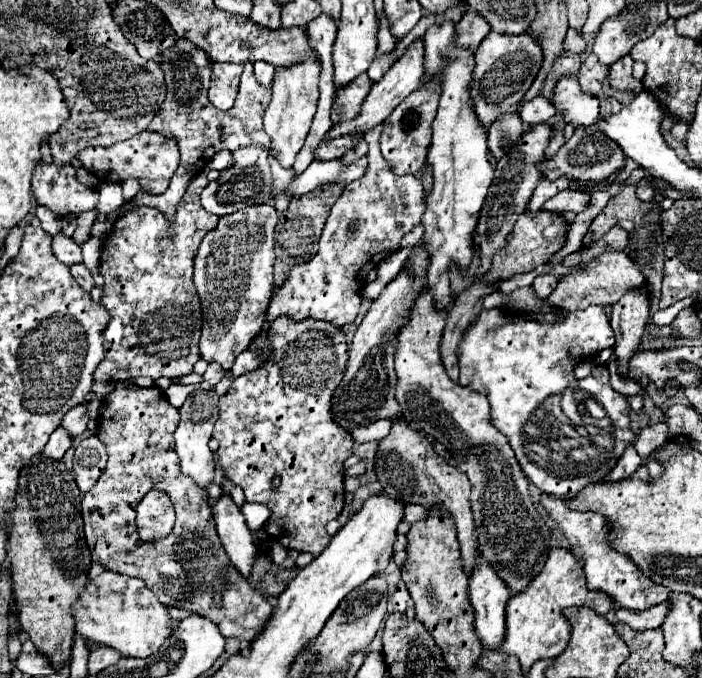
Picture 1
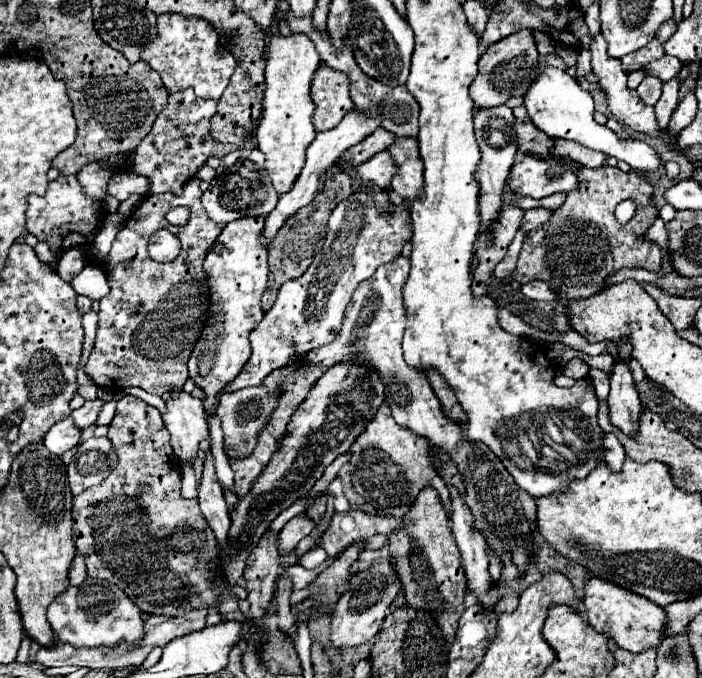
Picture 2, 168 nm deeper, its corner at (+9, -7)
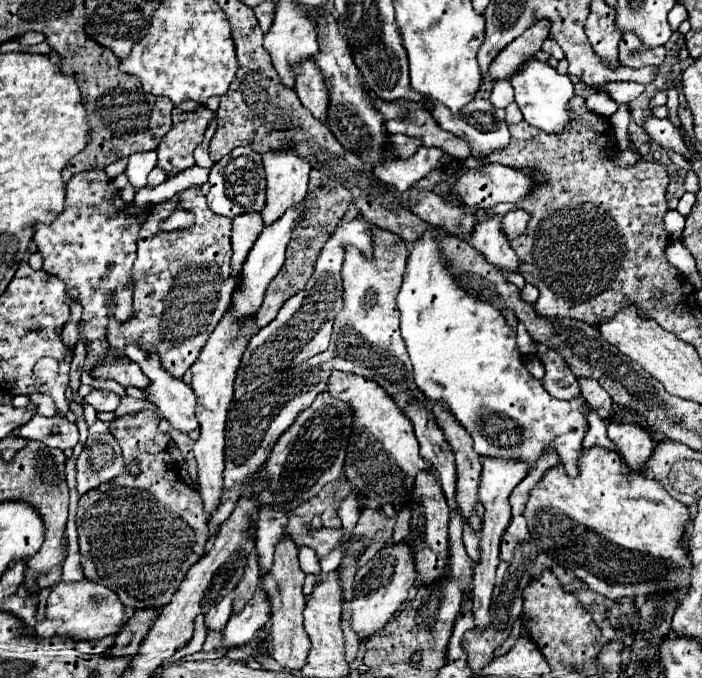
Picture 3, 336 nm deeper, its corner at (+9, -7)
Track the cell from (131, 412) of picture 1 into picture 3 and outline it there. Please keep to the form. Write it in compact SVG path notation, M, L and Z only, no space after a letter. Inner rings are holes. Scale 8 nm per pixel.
M152 410L114 418L110 432L122 448L124 464L136 460L140 474L124 472L78 500L76 526L86 578L108 586L134 610L166 606L186 570L204 556L210 538L202 498L178 474L180 468L168 452L170 434L158 430L158 420ZM176 564L180 564L178 572Z

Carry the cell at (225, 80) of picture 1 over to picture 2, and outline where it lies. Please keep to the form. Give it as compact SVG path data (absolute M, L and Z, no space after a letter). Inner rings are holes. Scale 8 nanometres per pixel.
M170 12L158 16L156 36L152 42L146 44L146 48L140 54L140 60L150 64L150 68L160 74L168 92L194 88L196 96L204 100L220 100L236 68L234 56L222 48L220 34L208 20Z

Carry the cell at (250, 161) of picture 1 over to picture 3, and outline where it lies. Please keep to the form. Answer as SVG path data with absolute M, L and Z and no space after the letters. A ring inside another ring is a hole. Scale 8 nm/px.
M234 148L230 154L218 160L210 170L210 190L206 200L212 212L228 218L246 212L262 212L262 204L266 204L266 178L262 156L250 148Z

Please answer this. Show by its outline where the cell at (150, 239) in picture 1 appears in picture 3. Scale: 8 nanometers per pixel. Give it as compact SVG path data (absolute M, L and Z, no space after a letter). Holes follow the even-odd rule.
M190 186L170 200L152 204L146 222L140 226L138 236L138 258L132 268L134 278L134 316L126 322L110 316L106 342L112 354L98 362L90 376L94 380L116 380L122 386L146 388L150 380L138 368L136 362L126 358L122 352L128 344L138 344L146 354L156 354L162 368L174 378L182 378L184 372L194 364L208 336L216 328L218 320L226 312L236 288L230 270L230 226L232 220L214 214L206 206L206 198L200 194L200 186ZM170 206L184 206L196 214L196 224L190 232L162 232L160 224L170 214Z

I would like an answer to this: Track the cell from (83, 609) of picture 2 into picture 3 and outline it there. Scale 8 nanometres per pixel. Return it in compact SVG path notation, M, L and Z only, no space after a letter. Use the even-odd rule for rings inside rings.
M90 580L54 584L46 602L46 618L58 622L56 632L60 636L70 636L74 640L86 640L86 642L98 642L104 636L116 636L126 624L124 604L118 600L114 590Z

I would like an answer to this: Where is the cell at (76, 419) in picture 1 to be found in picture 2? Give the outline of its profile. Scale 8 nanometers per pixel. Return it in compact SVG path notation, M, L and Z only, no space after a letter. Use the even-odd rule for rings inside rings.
M102 400L84 402L78 410L74 410L74 412L72 412L74 422L76 422L80 428L88 428L88 426L96 424L98 414L100 414L100 410L102 410L102 406L104 406L104 402L102 402Z

